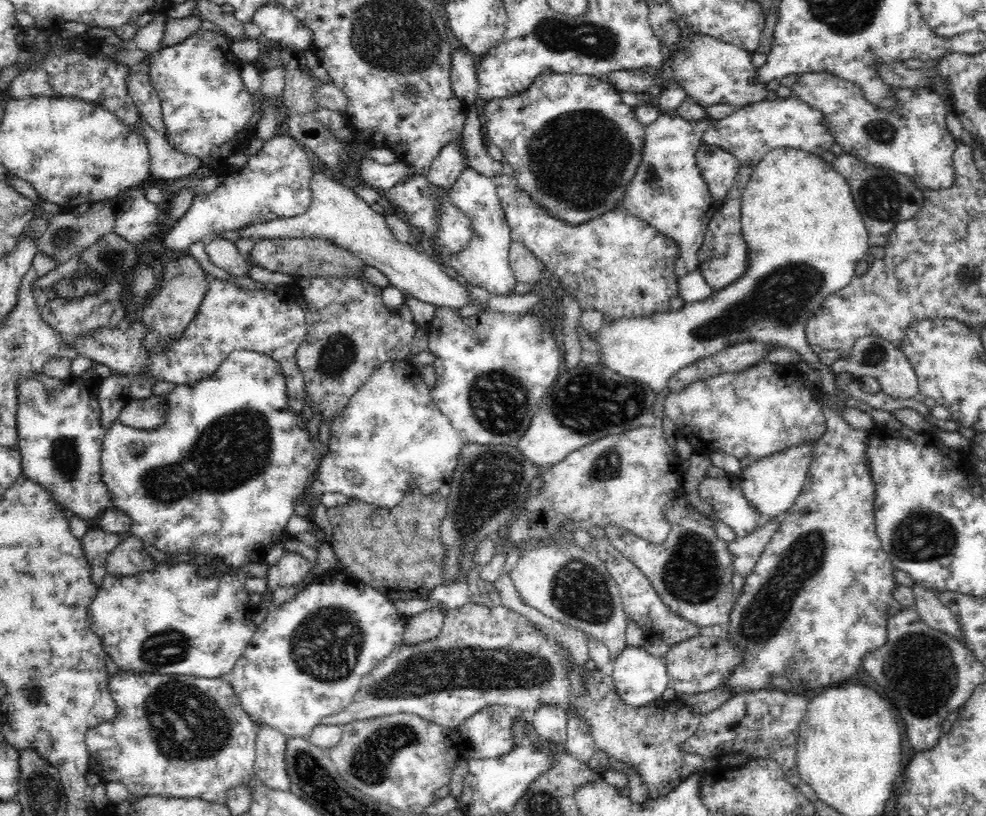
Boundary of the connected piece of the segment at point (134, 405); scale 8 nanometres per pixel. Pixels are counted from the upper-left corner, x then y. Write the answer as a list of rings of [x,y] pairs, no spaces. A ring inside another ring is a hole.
[[[152,395],[145,399],[130,399],[119,415],[119,421],[142,430],[156,430],[166,422],[169,410],[165,395]]]

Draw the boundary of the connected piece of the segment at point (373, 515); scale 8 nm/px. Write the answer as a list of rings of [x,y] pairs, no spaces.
[[[418,485],[408,488],[403,500],[392,508],[375,507],[357,498],[349,498],[339,507],[327,508],[328,520],[333,535],[328,542],[333,548],[337,562],[364,584],[379,590],[388,600],[410,600],[412,598],[428,599],[430,590],[442,585],[442,568],[444,568],[444,543],[440,539],[440,524],[447,512],[447,498],[440,493],[424,495]]]

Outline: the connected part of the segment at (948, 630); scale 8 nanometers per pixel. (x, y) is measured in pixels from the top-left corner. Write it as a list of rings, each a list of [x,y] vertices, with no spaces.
[[[914,583],[911,589],[915,594],[915,610],[920,619],[927,626],[940,630],[964,644],[964,635],[960,631],[960,625],[950,610],[942,604],[937,593],[918,583]]]

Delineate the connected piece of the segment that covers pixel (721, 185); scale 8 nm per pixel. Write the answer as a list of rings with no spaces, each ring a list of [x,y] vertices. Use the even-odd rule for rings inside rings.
[[[701,144],[696,152],[696,161],[712,199],[722,201],[732,189],[741,168],[738,160],[730,152]]]

